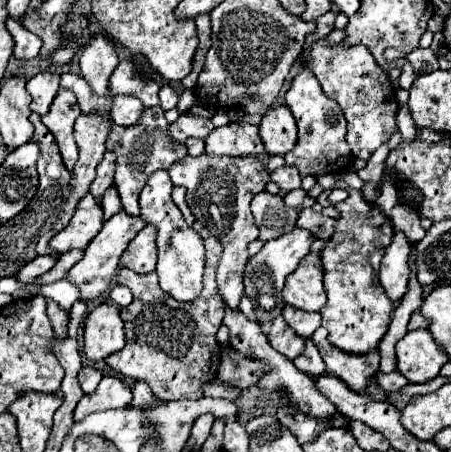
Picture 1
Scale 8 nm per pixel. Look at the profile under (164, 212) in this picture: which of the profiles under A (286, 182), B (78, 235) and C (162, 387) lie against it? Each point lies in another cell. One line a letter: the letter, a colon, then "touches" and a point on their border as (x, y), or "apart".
A: apart
B: apart
C: touches (204, 255)

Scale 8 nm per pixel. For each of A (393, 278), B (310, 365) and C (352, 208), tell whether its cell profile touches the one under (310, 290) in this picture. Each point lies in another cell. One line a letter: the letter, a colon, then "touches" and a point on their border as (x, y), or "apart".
A: apart
B: apart
C: touches (323, 281)

